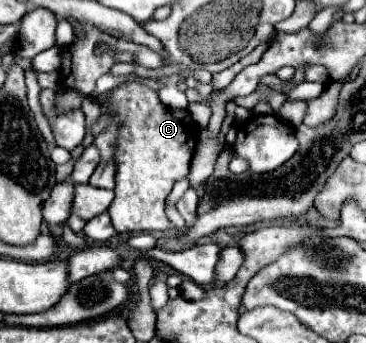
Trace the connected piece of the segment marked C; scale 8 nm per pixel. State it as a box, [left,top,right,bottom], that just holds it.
[93,83,197,233]

